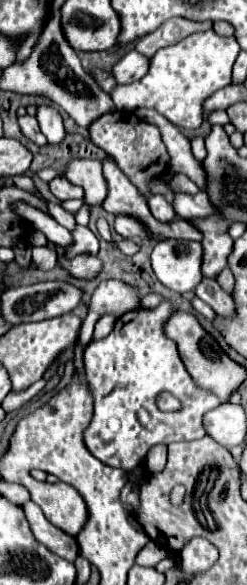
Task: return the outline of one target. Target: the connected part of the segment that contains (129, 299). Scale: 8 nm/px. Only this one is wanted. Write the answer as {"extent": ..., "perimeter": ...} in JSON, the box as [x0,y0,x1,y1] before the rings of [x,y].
{"extent":[79,280,141,344],"perimeter":[[[101,280],[99,286],[95,288],[95,292],[91,294],[91,302],[89,302],[89,314],[83,320],[81,332],[79,332],[79,342],[81,344],[89,344],[95,322],[105,316],[105,314],[113,314],[113,316],[123,316],[125,312],[139,308],[141,300],[139,300],[139,288],[121,280]]]}

